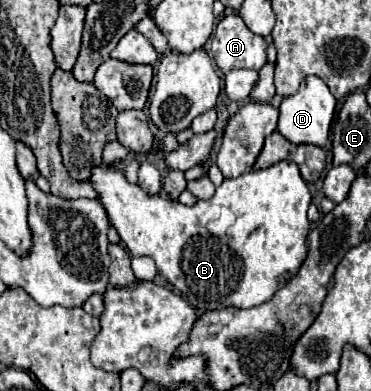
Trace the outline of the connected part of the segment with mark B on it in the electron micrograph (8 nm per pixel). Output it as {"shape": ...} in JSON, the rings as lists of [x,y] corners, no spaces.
{"shape":[[[292,160],[224,180],[212,198],[198,200],[194,206],[184,206],[178,200],[162,198],[158,194],[152,196],[140,190],[140,186],[128,184],[124,172],[120,172],[116,166],[94,168],[90,182],[100,192],[100,202],[108,212],[110,224],[114,224],[118,230],[118,236],[128,252],[132,256],[152,258],[158,274],[188,300],[198,316],[210,310],[224,310],[228,306],[252,308],[268,302],[276,290],[296,274],[306,258],[306,236],[310,232],[306,210],[312,196]]]}

